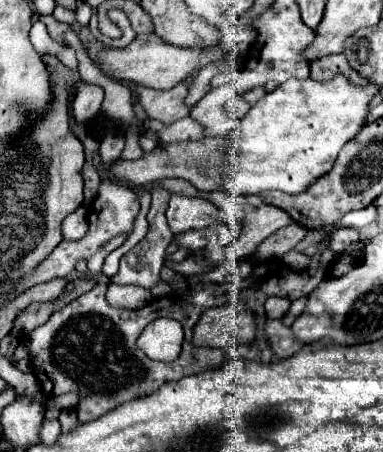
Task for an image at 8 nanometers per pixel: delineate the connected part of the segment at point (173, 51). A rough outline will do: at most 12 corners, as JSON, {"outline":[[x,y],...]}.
{"outline":[[141,33],[101,53],[101,71],[171,89],[191,77],[207,49]]}

